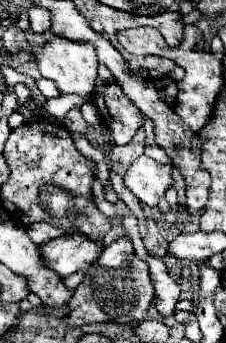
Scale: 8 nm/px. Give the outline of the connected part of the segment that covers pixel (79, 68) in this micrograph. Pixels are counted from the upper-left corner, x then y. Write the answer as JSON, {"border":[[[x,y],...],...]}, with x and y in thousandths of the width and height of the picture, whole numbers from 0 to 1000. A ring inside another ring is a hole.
{"border":[[[230,108],[230,120],[186,125],[186,131],[97,131],[97,143],[133,149],[159,160],[168,204],[186,224],[230,230],[265,271],[336,271],[336,277],[398,277],[416,271],[416,242],[425,242],[425,149],[398,125],[345,125],[292,108]]]}

